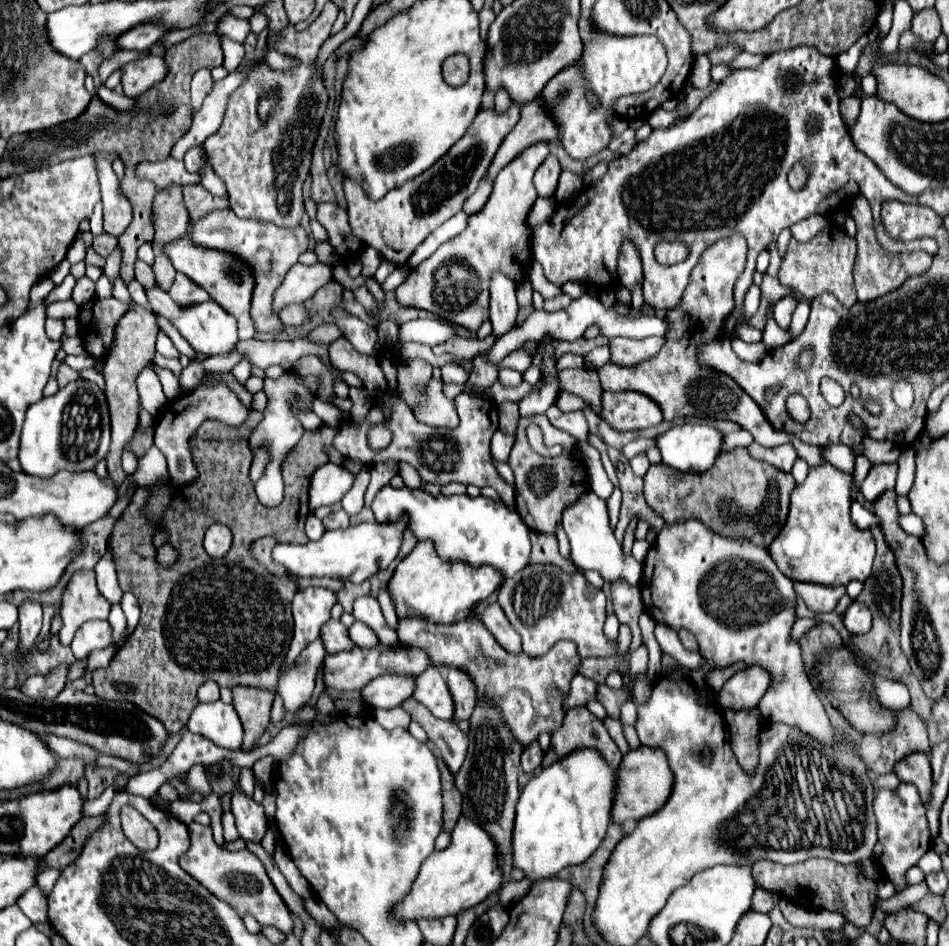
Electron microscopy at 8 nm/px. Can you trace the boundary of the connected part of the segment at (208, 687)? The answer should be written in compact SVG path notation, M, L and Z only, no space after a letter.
M205 682L205 684L199 688L199 700L201 700L201 702L219 700L219 686L217 686L215 682Z

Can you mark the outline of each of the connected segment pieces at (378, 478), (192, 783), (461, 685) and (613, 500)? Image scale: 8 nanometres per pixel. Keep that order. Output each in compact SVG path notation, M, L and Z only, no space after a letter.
M387 460L387 462L379 462L371 468L371 482L367 486L367 492L365 492L365 508L371 506L373 502L373 496L377 494L377 490L387 484L395 474L399 472L399 462L395 460Z
M191 766L191 768L187 770L187 774L185 774L183 784L185 784L187 788L191 788L193 792L201 794L203 798L207 798L207 796L211 794L211 786L209 786L209 782L207 782L205 768L203 768L203 766Z
M449 670L447 686L451 690L453 704L455 704L453 720L455 722L469 720L469 716L473 714L475 702L477 702L477 694L473 690L473 682L465 674L461 674L461 670Z
M615 488L611 498L607 500L607 506L609 506L609 516L611 516L611 526L617 524L617 514L619 514L619 506L621 506L621 490Z

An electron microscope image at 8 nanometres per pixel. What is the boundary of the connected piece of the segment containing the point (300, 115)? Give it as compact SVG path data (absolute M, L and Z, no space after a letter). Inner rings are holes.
M329 2L307 30L285 30L281 38L269 36L267 44L279 52L297 56L301 60L299 68L295 72L281 72L261 62L255 72L251 72L249 80L229 94L219 130L203 142L207 144L209 164L223 178L229 192L231 210L239 218L271 222L279 228L295 228L303 218L305 210L301 186L311 166L311 148L329 98L321 82L321 70L315 70L313 62L319 46L331 34L337 12L339 6ZM257 82L281 86L281 94L285 94L285 106L281 106L281 110L277 110L277 118L273 118L273 122L265 122L265 126L261 126L261 120L257 118L257 98L261 96Z

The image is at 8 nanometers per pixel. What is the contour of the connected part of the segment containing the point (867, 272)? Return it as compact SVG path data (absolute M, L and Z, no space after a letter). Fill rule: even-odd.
M855 196L851 200L849 212L853 214L853 218L857 222L857 236L855 236L855 240L857 240L857 260L855 260L853 276L855 276L855 288L857 288L857 294L859 294L859 302L869 302L869 300L875 300L883 294L889 294L889 292L897 290L899 286L903 286L909 278L919 276L919 274L929 270L931 254L927 254L927 252L887 256L881 250L881 246L877 244L877 238L875 238L875 230L873 230L871 208L869 208L869 202L863 196ZM877 260L879 260L879 266L877 266Z

